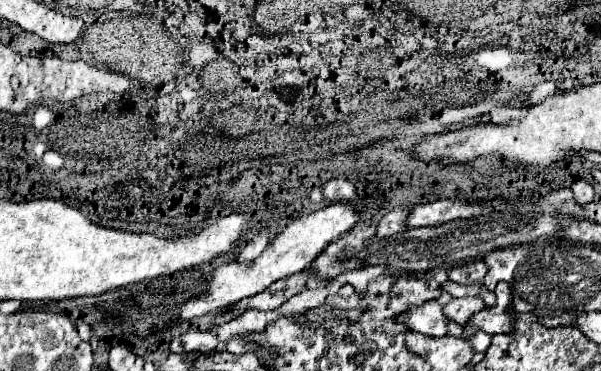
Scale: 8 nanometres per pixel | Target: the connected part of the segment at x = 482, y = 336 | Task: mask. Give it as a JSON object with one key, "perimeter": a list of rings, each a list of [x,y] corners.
{"perimeter":[[[477,331],[475,335],[469,337],[469,341],[475,347],[475,351],[487,351],[487,347],[491,345],[491,335],[485,331]]]}

